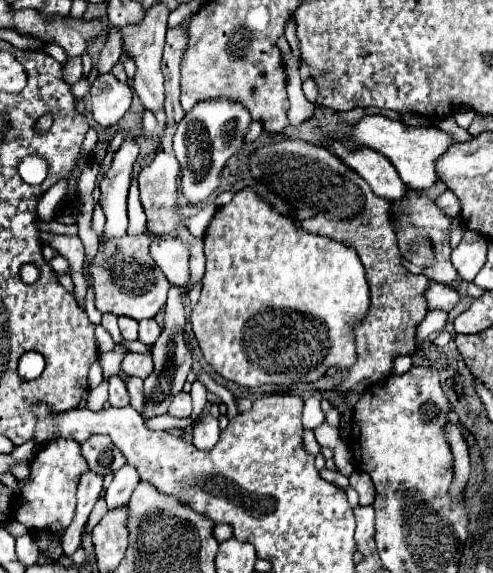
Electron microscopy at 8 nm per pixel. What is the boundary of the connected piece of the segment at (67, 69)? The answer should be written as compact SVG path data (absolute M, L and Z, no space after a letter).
M68 57L68 63L64 65L64 79L72 85L72 83L76 83L80 77L82 77L80 57L76 57L76 59L70 59L70 57Z

